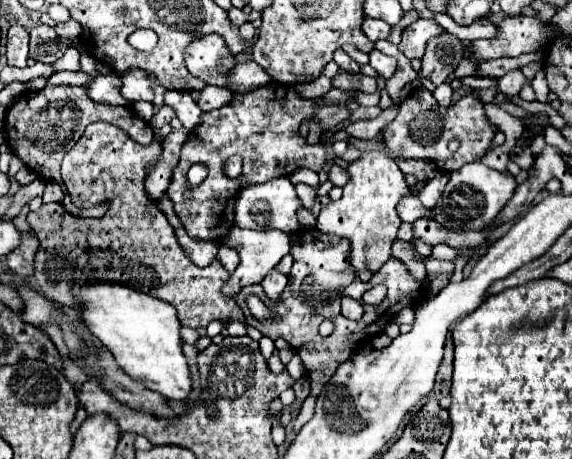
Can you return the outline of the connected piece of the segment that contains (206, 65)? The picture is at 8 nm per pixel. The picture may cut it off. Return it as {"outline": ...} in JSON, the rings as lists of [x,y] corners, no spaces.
{"outline":[[[203,35],[187,45],[185,65],[191,75],[203,79],[207,85],[227,87],[227,71],[235,67],[235,57],[221,35]]]}

